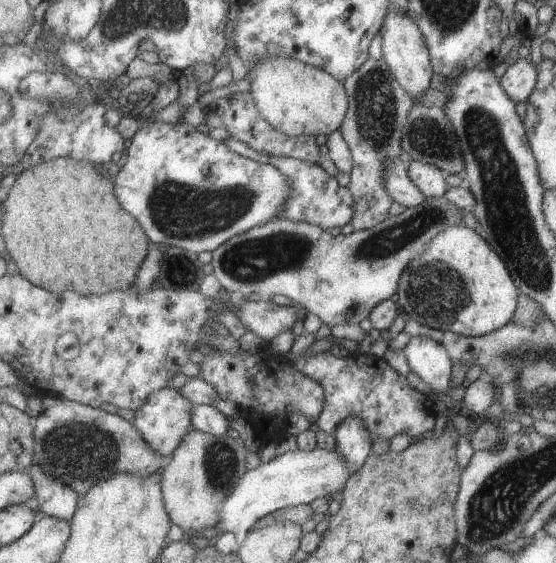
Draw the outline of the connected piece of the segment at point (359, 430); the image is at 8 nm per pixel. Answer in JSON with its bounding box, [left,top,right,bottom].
[336,416,374,472]

